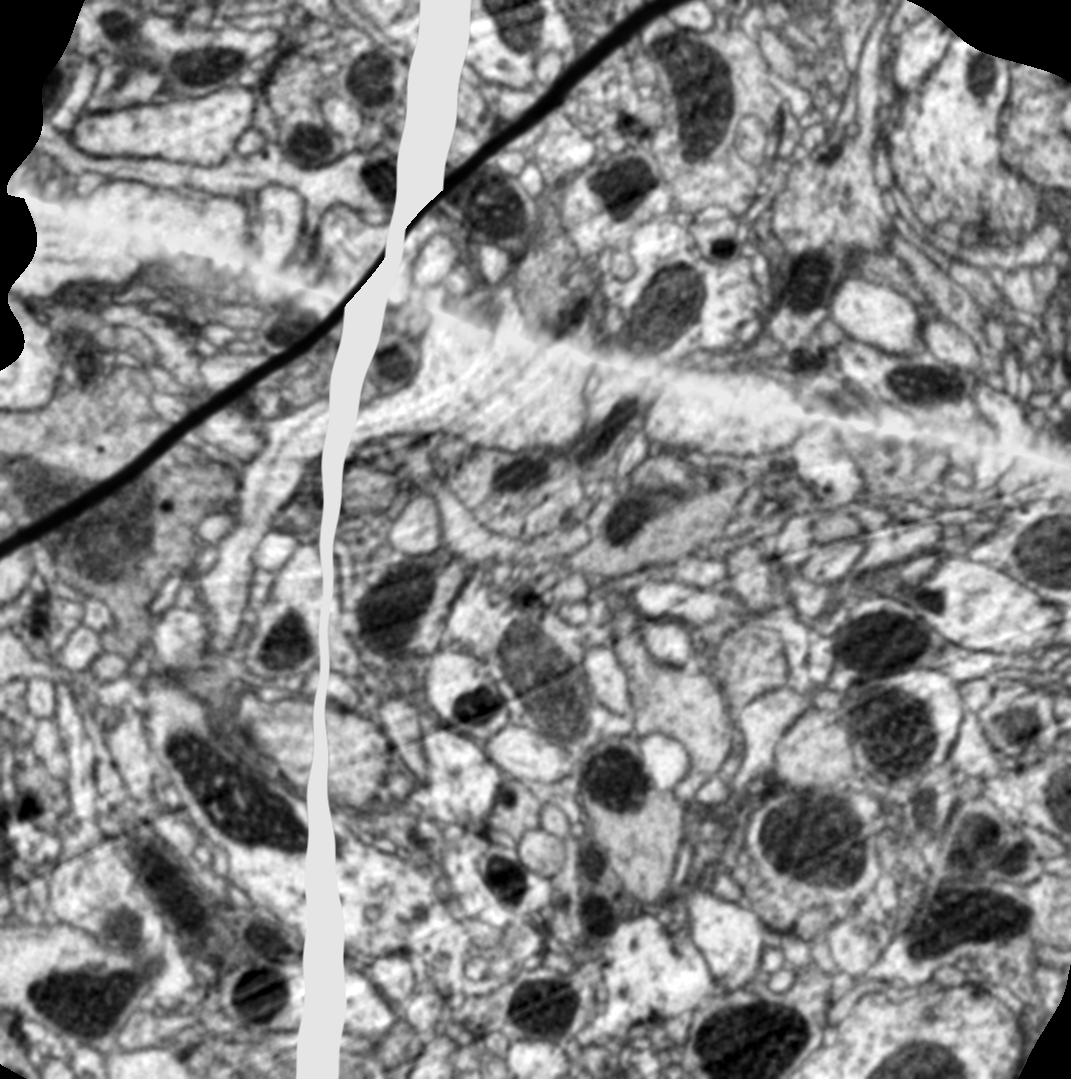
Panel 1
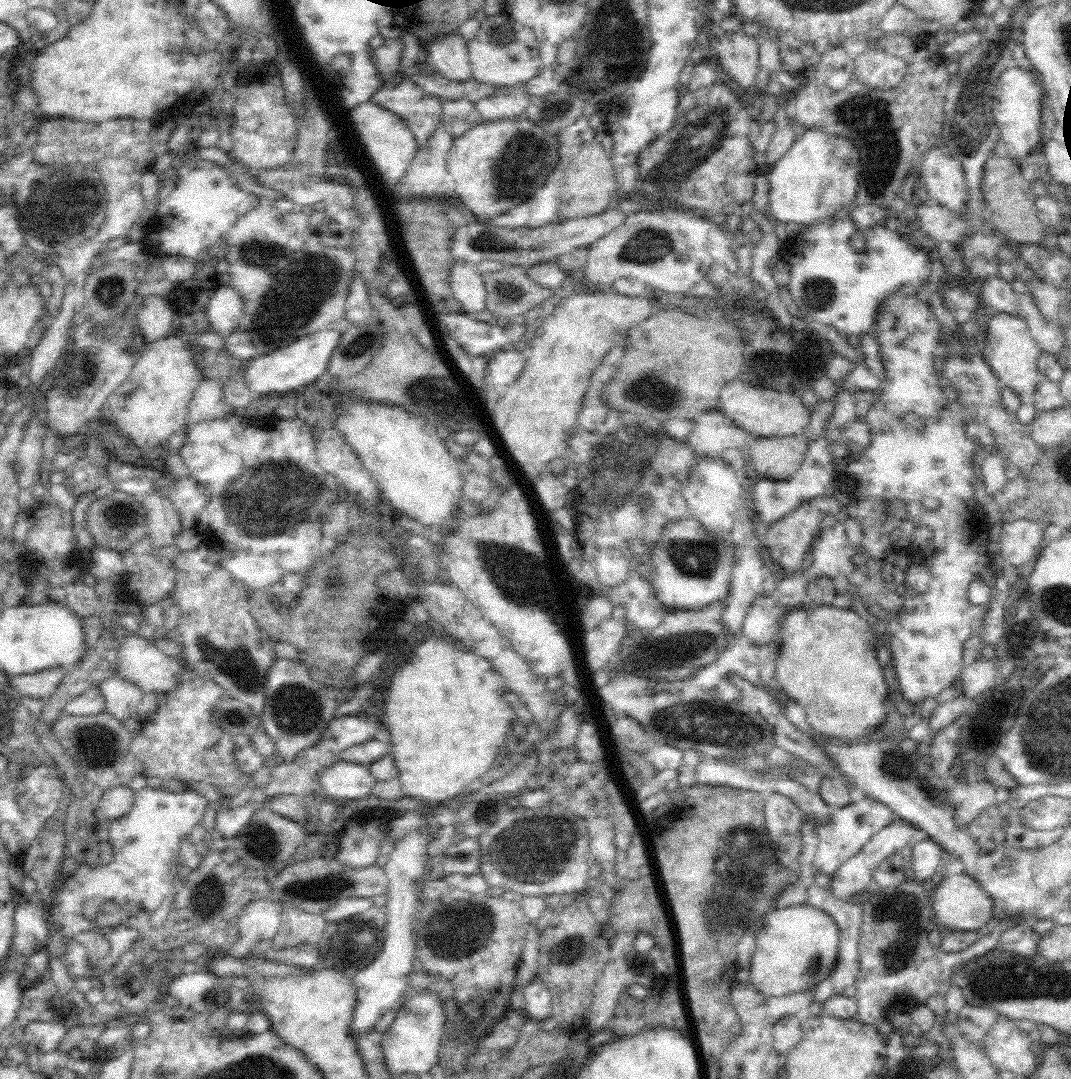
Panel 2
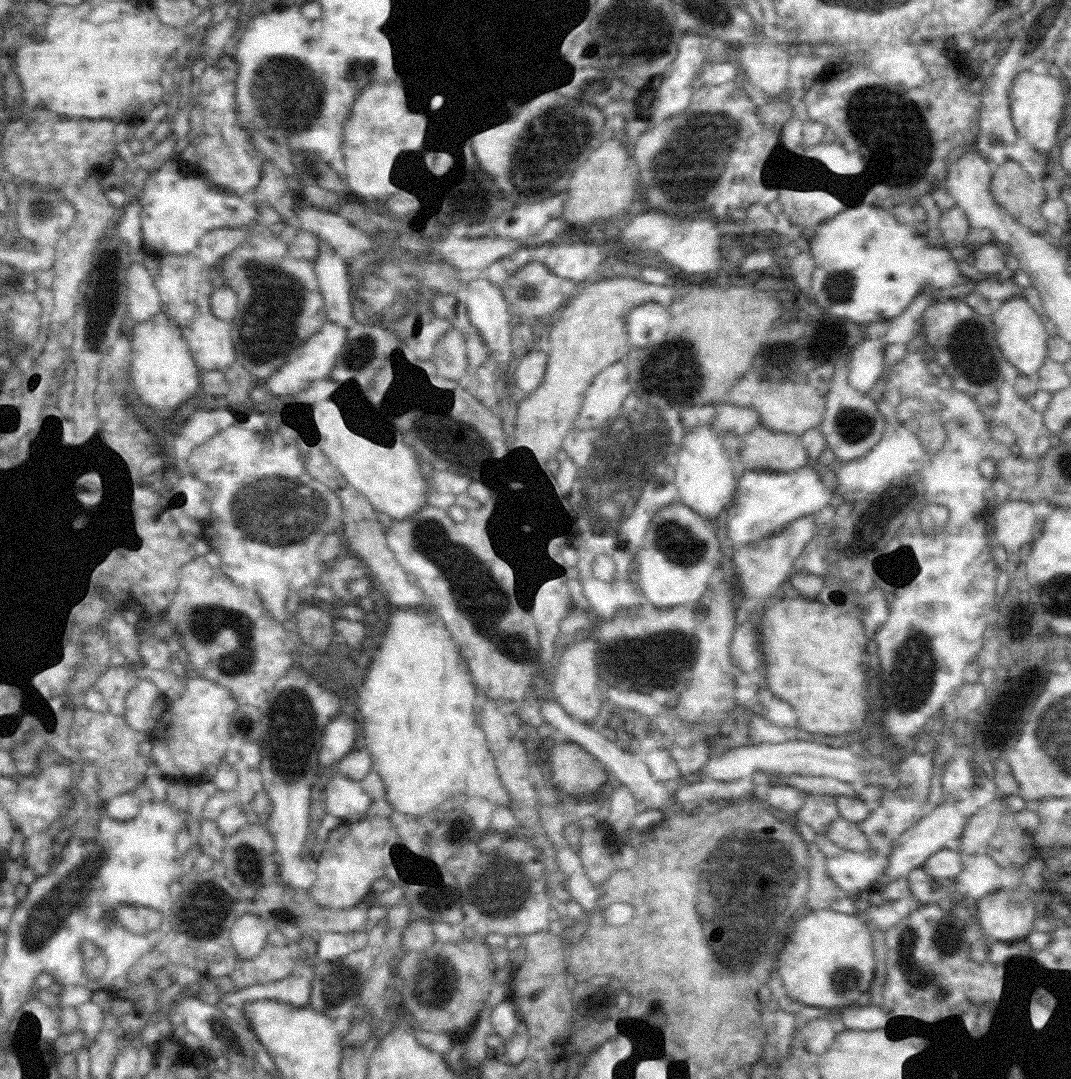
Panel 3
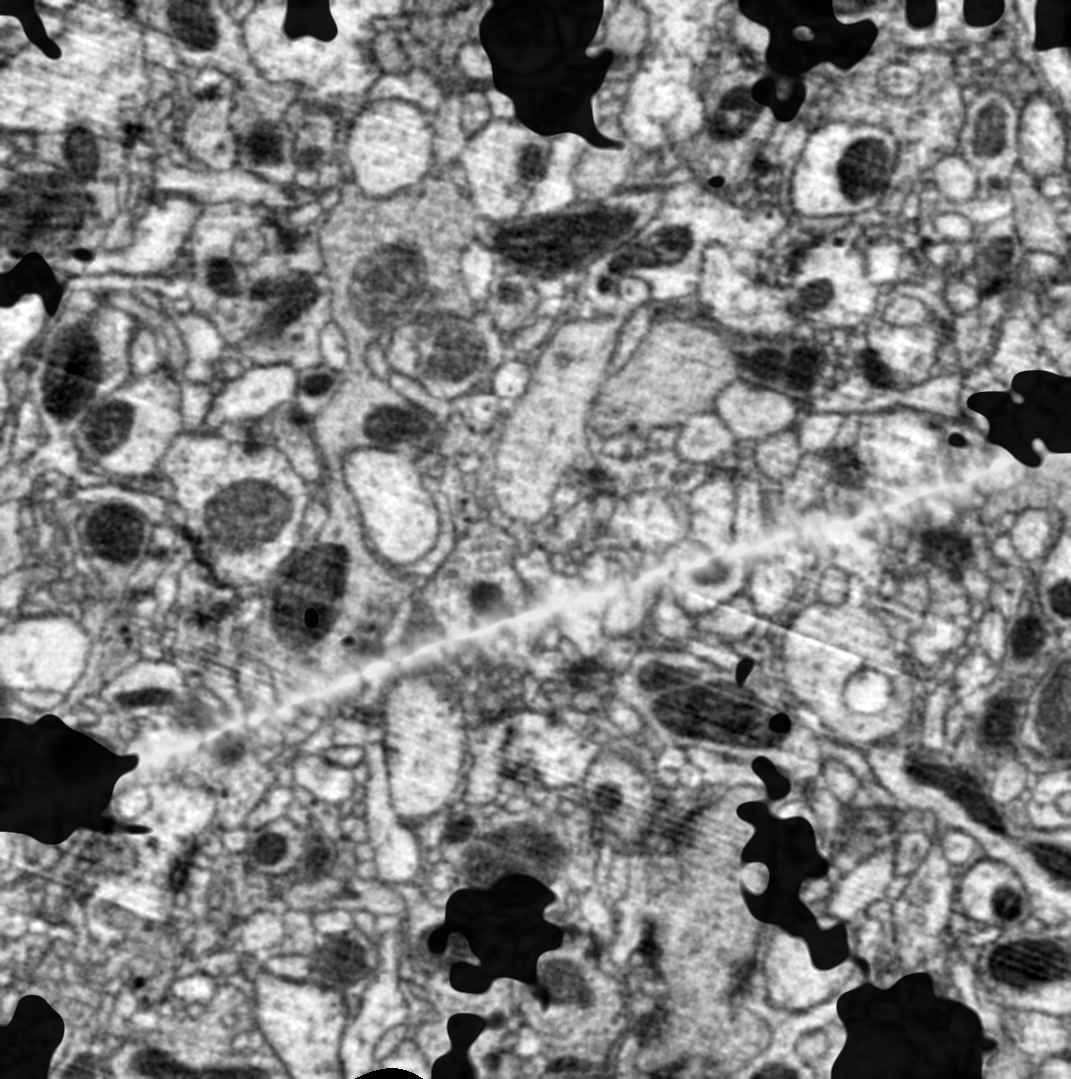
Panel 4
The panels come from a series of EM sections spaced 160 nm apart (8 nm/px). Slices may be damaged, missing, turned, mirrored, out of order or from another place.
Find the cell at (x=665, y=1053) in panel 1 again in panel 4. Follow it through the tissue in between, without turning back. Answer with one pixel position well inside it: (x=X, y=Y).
(x=1039, y=226)

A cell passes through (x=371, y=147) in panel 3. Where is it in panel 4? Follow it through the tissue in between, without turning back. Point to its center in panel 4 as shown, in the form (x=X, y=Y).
(x=391, y=146)

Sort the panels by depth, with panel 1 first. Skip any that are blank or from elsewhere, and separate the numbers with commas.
1, 3, 2, 4

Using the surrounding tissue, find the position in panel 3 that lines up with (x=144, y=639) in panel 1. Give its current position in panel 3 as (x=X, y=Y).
(x=820, y=800)

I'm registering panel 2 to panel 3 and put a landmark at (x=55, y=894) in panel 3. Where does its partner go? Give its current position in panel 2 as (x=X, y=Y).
(x=50, y=894)

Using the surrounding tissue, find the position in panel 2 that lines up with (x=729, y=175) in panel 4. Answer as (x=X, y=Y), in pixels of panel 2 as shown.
(x=715, y=178)

